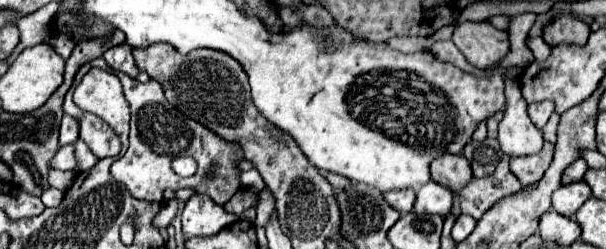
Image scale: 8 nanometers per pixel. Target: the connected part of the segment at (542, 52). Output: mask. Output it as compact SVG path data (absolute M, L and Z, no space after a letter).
M531 37L529 39L529 49L533 51L535 61L547 61L547 57L551 53L551 47L541 37Z

